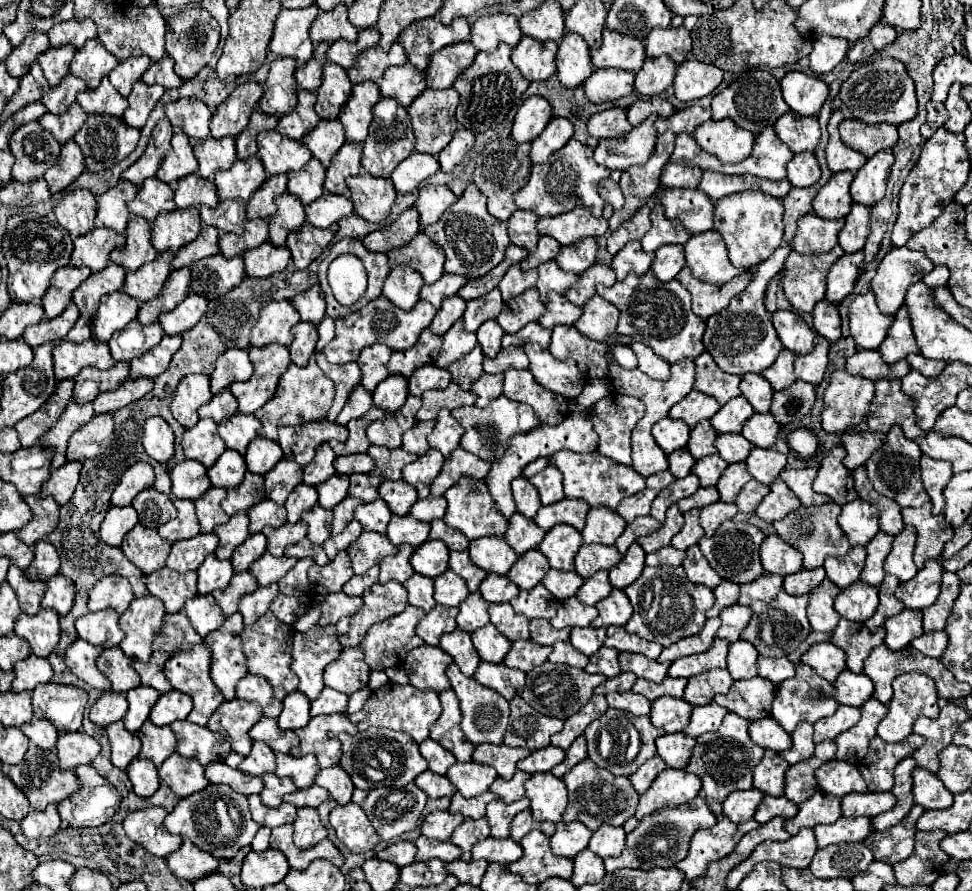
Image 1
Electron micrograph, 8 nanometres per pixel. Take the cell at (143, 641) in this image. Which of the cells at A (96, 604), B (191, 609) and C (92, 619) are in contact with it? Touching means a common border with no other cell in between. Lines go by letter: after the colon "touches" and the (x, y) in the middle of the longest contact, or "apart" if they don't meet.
A: touches (127, 607)
B: apart
C: touches (121, 629)

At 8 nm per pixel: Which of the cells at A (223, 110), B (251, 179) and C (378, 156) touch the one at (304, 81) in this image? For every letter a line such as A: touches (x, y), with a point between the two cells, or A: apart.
A: apart
B: apart
C: apart

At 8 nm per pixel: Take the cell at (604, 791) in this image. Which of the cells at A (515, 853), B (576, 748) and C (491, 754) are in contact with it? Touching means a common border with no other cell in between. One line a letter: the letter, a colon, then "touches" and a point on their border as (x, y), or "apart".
A: apart
B: touches (573, 766)
C: apart

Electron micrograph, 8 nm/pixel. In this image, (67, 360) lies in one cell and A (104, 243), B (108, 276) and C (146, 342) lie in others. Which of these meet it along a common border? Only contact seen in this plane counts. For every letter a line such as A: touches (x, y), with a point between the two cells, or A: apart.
A: apart
B: apart
C: touches (110, 352)

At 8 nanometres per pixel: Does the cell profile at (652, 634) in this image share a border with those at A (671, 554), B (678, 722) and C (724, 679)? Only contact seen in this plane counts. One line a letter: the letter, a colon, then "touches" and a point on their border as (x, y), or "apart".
A: touches (663, 564)
B: apart
C: apart

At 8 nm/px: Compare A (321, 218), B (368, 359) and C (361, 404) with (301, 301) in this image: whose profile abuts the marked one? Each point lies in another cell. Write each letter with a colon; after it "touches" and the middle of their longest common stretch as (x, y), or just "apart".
A: apart
B: apart
C: apart

